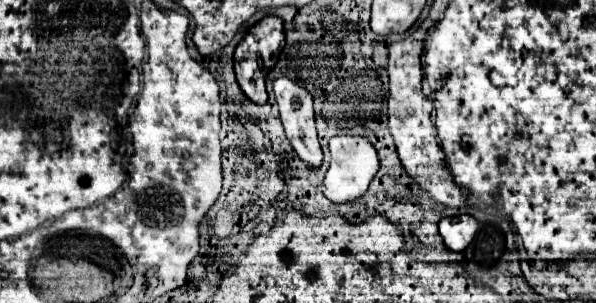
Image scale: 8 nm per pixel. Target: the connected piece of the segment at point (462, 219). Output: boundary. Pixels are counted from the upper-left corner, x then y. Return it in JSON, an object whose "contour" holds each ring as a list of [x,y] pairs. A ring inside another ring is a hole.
{"contour":[[[470,214],[444,218],[440,222],[440,236],[444,238],[444,244],[452,252],[462,252],[464,248],[468,248],[476,230],[478,230],[478,220]]]}

